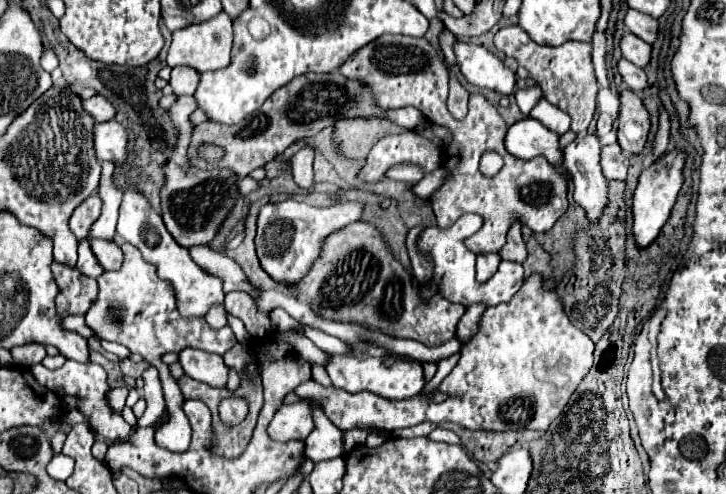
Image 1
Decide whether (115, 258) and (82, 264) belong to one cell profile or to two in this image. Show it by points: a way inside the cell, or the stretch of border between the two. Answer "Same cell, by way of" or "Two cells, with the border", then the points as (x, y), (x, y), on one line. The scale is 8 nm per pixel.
Two cells, with the border (90, 239), (90, 245), (93, 254), (95, 254), (97, 260), (99, 261), (99, 264), (101, 264), (101, 266), (103, 266), (103, 268), (106, 271)

